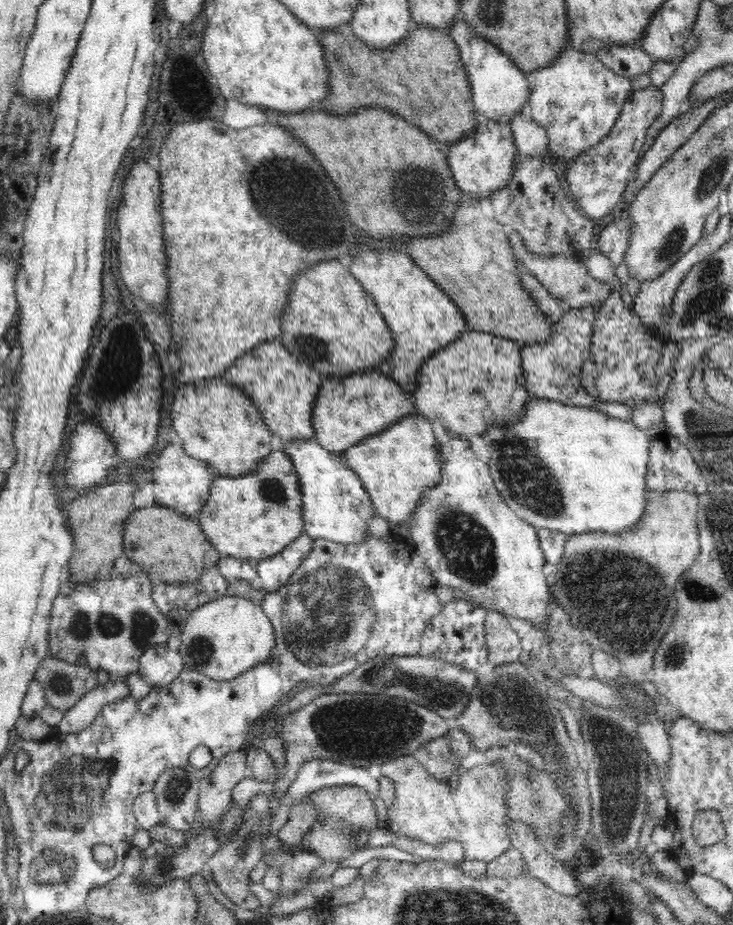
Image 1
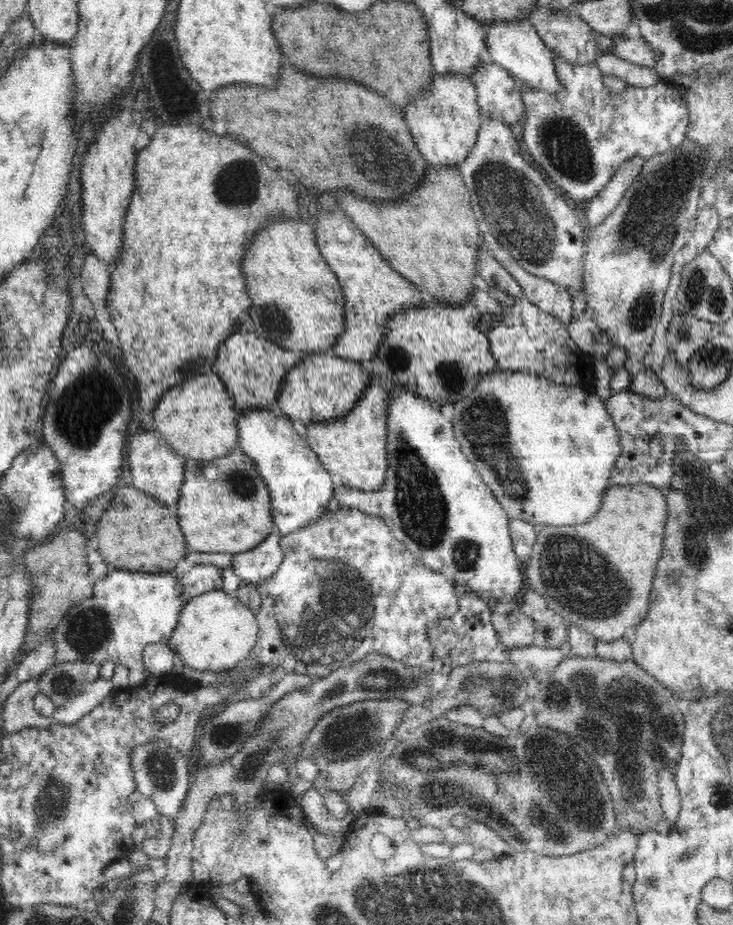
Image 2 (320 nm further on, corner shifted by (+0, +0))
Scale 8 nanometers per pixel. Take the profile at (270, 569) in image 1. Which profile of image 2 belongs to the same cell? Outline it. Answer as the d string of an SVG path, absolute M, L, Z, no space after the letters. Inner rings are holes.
M274 528L252 550L232 555L230 567L244 584L258 586L278 570L284 560L280 537L281 534Z

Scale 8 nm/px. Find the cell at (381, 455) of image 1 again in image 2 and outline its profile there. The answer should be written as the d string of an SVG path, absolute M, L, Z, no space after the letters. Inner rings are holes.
M363 392L343 417L323 423L310 423L300 428L308 446L316 452L324 468L336 477L338 483L364 492L381 489L388 468L385 453L388 405L382 396L372 398Z

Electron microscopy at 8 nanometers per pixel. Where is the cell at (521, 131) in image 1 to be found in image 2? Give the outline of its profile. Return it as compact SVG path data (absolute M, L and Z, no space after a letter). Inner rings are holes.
M486 54L471 74L477 103L482 115L504 124L520 122L525 117L524 103L517 81Z

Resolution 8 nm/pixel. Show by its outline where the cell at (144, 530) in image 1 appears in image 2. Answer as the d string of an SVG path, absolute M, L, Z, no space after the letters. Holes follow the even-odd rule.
M118 485L113 489L109 496L109 506L94 527L98 540L97 550L101 554L102 560L114 569L147 573L172 572L175 570L178 560L185 558L187 552L190 551L185 548L185 536L178 522L176 506L165 506L134 486Z

